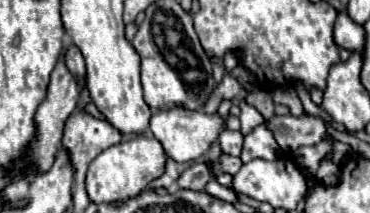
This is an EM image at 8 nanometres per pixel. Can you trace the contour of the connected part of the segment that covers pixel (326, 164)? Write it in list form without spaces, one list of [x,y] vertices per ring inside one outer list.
[[[323,158],[319,162],[319,170],[317,170],[315,178],[323,180],[323,184],[335,184],[335,180],[339,180],[339,166],[333,164],[329,158]]]

